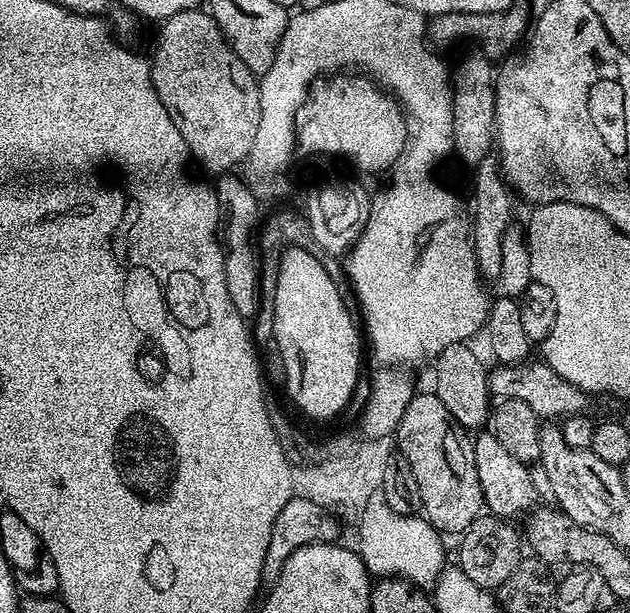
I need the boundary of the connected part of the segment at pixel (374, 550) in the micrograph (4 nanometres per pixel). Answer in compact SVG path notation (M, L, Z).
M382 489L369 496L360 516L357 550L370 573L404 579L423 588L425 585L434 585L447 561L443 546L444 537L428 523L426 517L397 514L388 506Z

